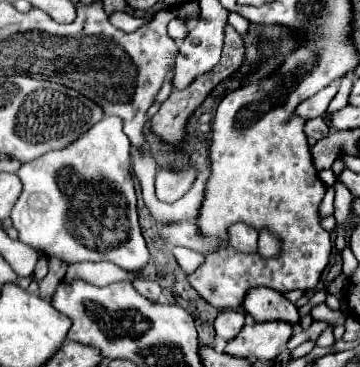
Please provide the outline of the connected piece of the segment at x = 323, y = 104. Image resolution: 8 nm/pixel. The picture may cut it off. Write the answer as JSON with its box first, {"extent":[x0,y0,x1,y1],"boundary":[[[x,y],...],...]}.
{"extent":[295,84,339,120],"boundary":[[[329,84],[327,88],[319,90],[319,94],[311,96],[311,98],[309,98],[309,100],[305,100],[305,102],[301,102],[301,104],[297,106],[295,114],[297,114],[297,116],[301,116],[303,120],[311,120],[311,118],[323,116],[323,114],[325,114],[325,110],[327,110],[327,106],[329,106],[329,102],[335,98],[337,90],[339,90],[339,88],[337,88],[337,84]]]}

